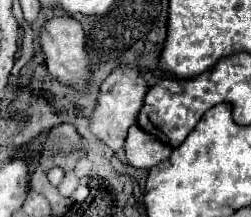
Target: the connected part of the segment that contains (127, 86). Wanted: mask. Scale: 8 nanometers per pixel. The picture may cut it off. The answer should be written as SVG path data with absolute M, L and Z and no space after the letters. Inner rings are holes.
M121 66L103 80L103 84L99 88L97 106L95 106L93 114L89 116L89 130L97 136L99 142L103 142L105 146L109 146L115 152L123 146L129 126L133 126L137 122L137 114L143 106L145 92L147 92L147 84L139 78L135 68Z

